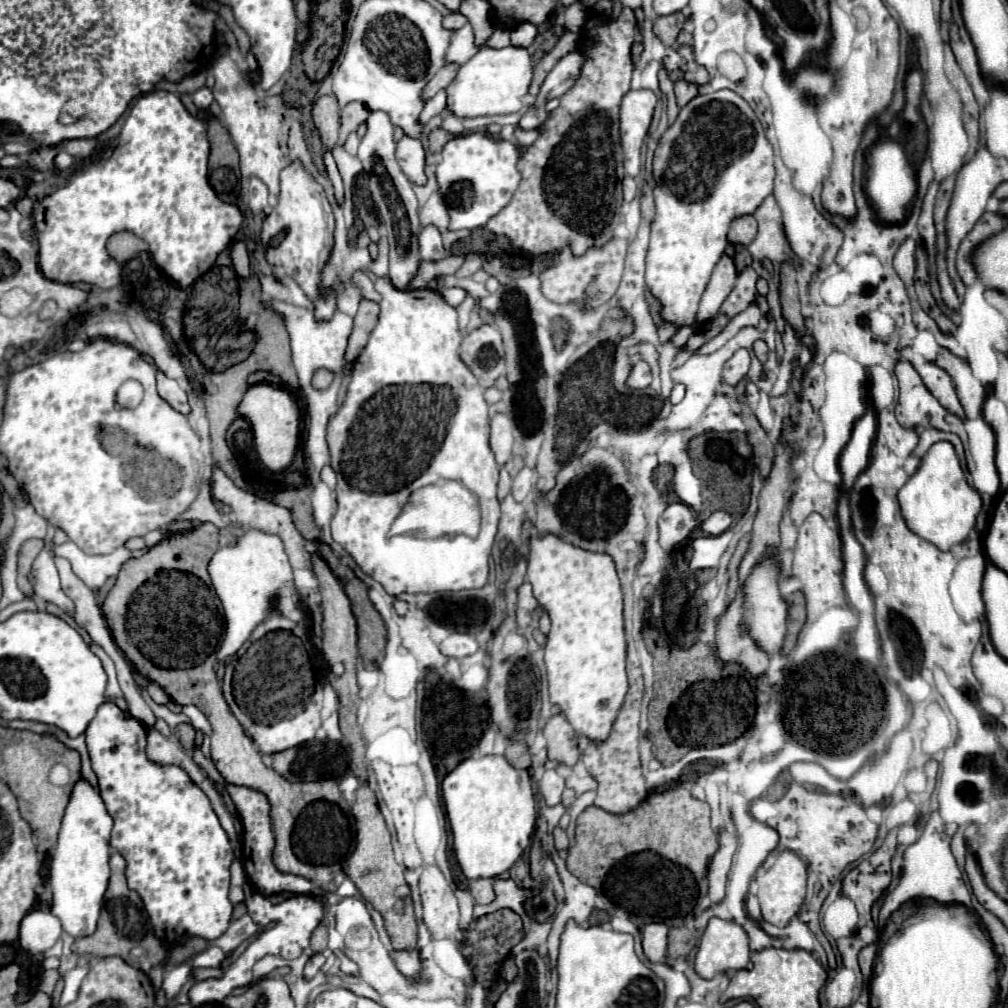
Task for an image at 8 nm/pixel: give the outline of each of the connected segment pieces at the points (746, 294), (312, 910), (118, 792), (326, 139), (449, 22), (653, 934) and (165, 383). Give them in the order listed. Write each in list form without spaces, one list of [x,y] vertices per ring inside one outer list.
[[[746,268],[740,276],[738,282],[734,286],[734,290],[730,292],[730,296],[724,300],[720,312],[726,314],[728,318],[734,318],[736,314],[740,314],[742,310],[746,310],[750,306],[750,302],[754,302],[756,298],[756,280],[758,274],[754,272],[754,268]]]
[[[246,880],[244,883],[245,892],[245,905],[248,913],[252,916],[260,916],[256,922],[276,922],[274,928],[268,928],[264,930],[222,974],[222,978],[210,978],[210,980],[204,980],[204,982],[196,982],[190,992],[188,992],[188,998],[190,998],[190,1004],[192,1006],[200,1006],[200,1004],[208,1004],[208,1002],[222,1002],[234,988],[240,988],[240,986],[248,986],[252,982],[252,966],[256,964],[256,960],[260,960],[262,956],[266,954],[276,954],[276,956],[284,956],[285,958],[296,958],[300,956],[304,948],[310,946],[310,936],[314,932],[314,928],[320,924],[322,916],[324,916],[324,908],[318,900],[314,900],[312,896],[292,896],[284,902],[280,902],[278,906],[270,904],[270,900],[262,894],[256,894],[254,888],[250,885],[250,882]]]
[[[106,702],[98,708],[98,716],[86,728],[86,744],[92,768],[100,782],[100,796],[114,820],[110,846],[126,860],[128,886],[136,890],[144,902],[156,936],[166,948],[180,944],[184,938],[218,938],[226,932],[232,918],[232,902],[228,900],[232,844],[218,822],[206,794],[188,778],[182,768],[158,766],[146,758],[146,728],[138,720],[128,720],[124,712]]]
[[[334,94],[320,96],[312,106],[312,120],[316,130],[322,136],[322,148],[332,150],[338,142],[338,130],[340,130],[340,106]]]
[[[460,12],[450,14],[450,16],[446,16],[446,18],[444,18],[444,26],[446,26],[446,28],[452,28],[452,30],[462,28],[466,22],[468,22],[468,18],[466,18],[464,14],[460,14]]]
[[[648,924],[642,932],[642,946],[644,954],[652,964],[666,960],[666,938],[668,926],[666,924]]]
[[[160,370],[156,372],[156,380],[158,380],[158,394],[178,412],[188,414],[190,406],[188,406],[188,398],[186,392],[180,388],[180,384],[168,376],[164,376]]]

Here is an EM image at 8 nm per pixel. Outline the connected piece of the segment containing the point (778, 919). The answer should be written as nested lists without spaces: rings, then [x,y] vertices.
[[[784,850],[778,854],[776,864],[764,872],[764,876],[756,878],[760,888],[758,888],[758,900],[762,906],[762,918],[778,928],[784,928],[794,914],[798,914],[804,896],[806,896],[806,862],[802,862],[792,850]]]

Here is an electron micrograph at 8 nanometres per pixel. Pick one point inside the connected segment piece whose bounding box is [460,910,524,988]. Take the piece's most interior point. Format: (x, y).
(488, 940)

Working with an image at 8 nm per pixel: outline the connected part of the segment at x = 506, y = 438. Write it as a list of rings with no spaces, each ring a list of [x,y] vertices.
[[[496,414],[490,422],[490,448],[496,454],[498,466],[504,466],[512,454],[512,420],[506,414]]]

